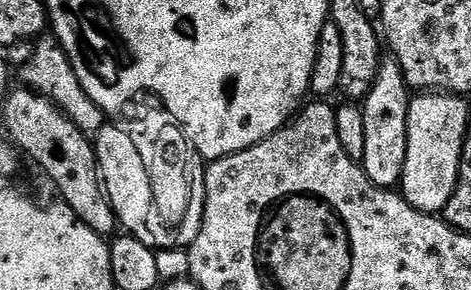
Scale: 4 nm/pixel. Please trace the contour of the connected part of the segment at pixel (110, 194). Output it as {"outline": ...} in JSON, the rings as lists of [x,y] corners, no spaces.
{"outline":[[[116,130],[97,131],[93,139],[94,155],[98,158],[98,176],[102,179],[102,188],[114,210],[114,217],[119,227],[126,226],[125,233],[141,240],[145,246],[154,247],[154,239],[148,232],[152,190],[147,190],[145,171],[142,170],[138,154],[133,143],[125,134]]]}

